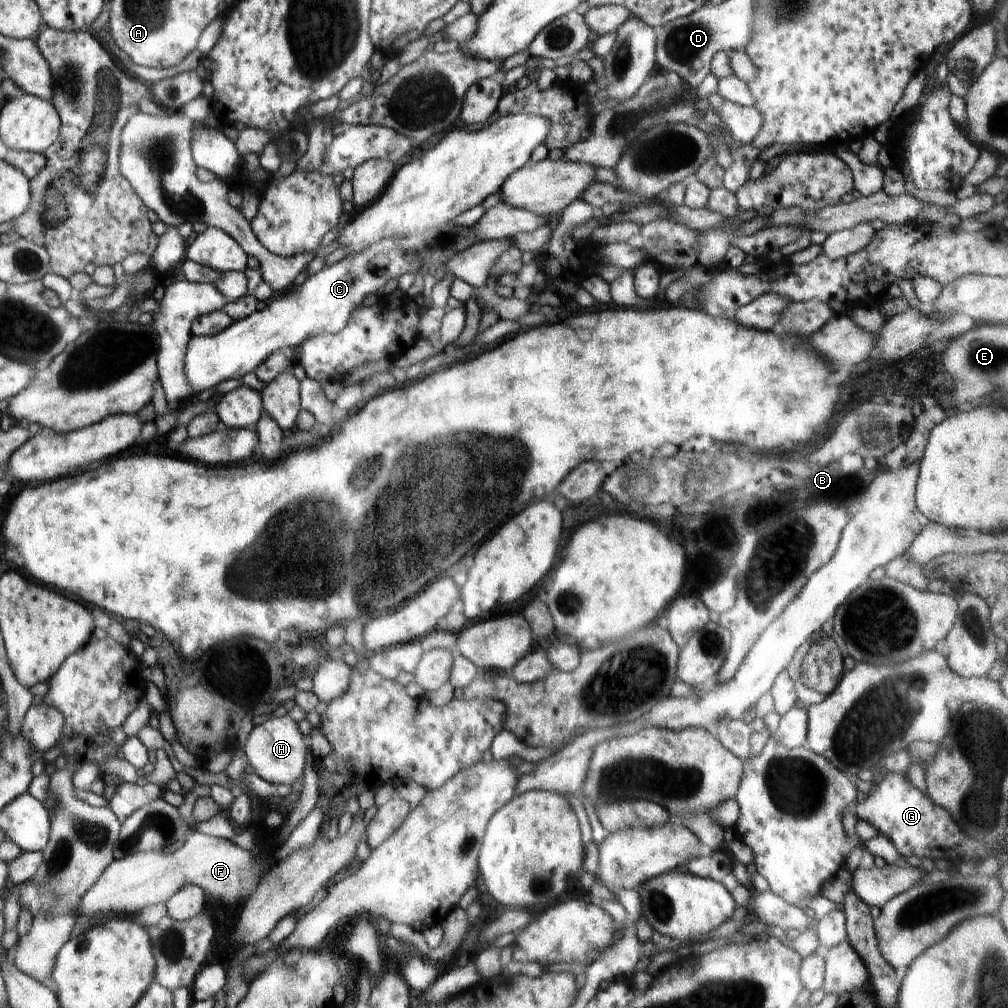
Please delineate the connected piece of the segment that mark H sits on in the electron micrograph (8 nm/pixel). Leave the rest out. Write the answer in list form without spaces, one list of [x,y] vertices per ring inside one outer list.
[[[286,713],[278,718],[271,716],[262,724],[254,726],[243,750],[254,773],[262,780],[290,786],[304,773],[306,754],[309,750],[307,741],[300,733],[297,723]]]

